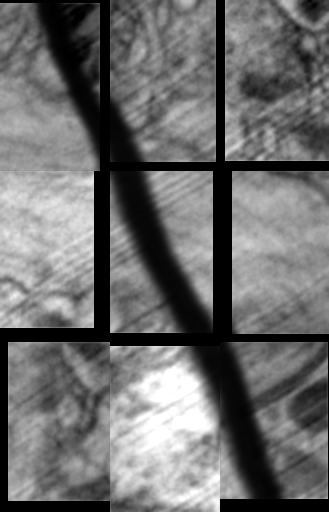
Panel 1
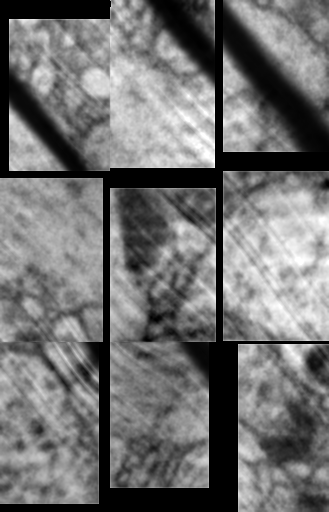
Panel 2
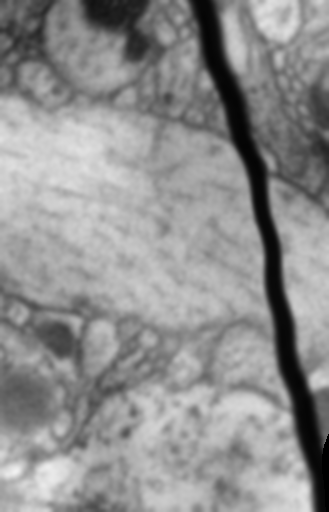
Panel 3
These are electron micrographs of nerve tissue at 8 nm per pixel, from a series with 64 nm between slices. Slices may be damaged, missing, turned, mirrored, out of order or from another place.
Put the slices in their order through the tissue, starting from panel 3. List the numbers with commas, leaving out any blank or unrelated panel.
3, 1, 2

